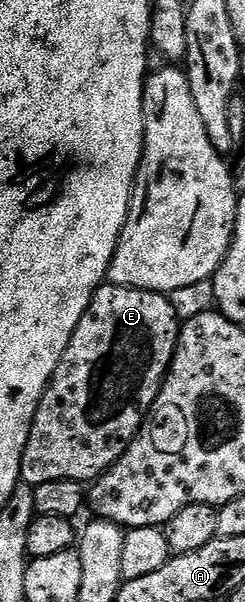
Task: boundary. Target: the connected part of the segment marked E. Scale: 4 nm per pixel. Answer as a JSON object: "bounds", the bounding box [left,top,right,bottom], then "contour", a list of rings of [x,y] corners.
{"bounds":[21,284,179,487],"contour":[[[102,284],[92,295],[88,311],[84,311],[84,319],[76,323],[76,331],[36,407],[22,456],[21,484],[33,487],[52,483],[52,479],[93,483],[107,473],[134,442],[147,415],[154,408],[154,400],[170,372],[178,346],[179,328],[178,316],[167,294]]]}

